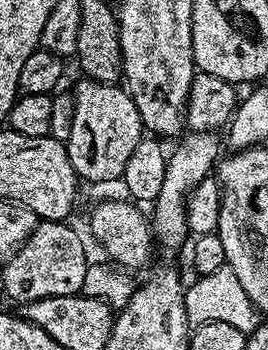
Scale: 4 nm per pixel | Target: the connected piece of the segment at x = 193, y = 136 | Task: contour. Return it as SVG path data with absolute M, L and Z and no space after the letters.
M191 131L184 134L176 143L179 144L176 145L175 152L172 150L167 157L165 181L161 184L161 193L157 193L153 204L155 212L150 212L149 215L154 242L167 251L177 250L186 239L186 243L188 242L187 199L192 189L216 170L221 158L221 139L214 131Z

